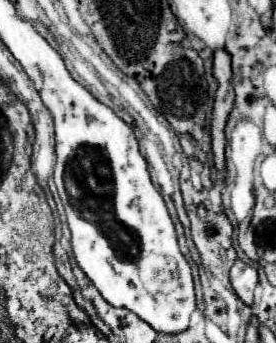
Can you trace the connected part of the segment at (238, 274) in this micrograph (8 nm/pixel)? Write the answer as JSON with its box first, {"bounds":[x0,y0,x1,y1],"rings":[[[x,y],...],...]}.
{"bounds":[230,261,258,305],"rings":[[[236,261],[230,269],[230,281],[232,281],[232,287],[236,291],[236,295],[246,303],[246,305],[252,305],[252,293],[254,293],[254,287],[258,285],[258,273],[252,265],[246,265],[244,261]]]}

